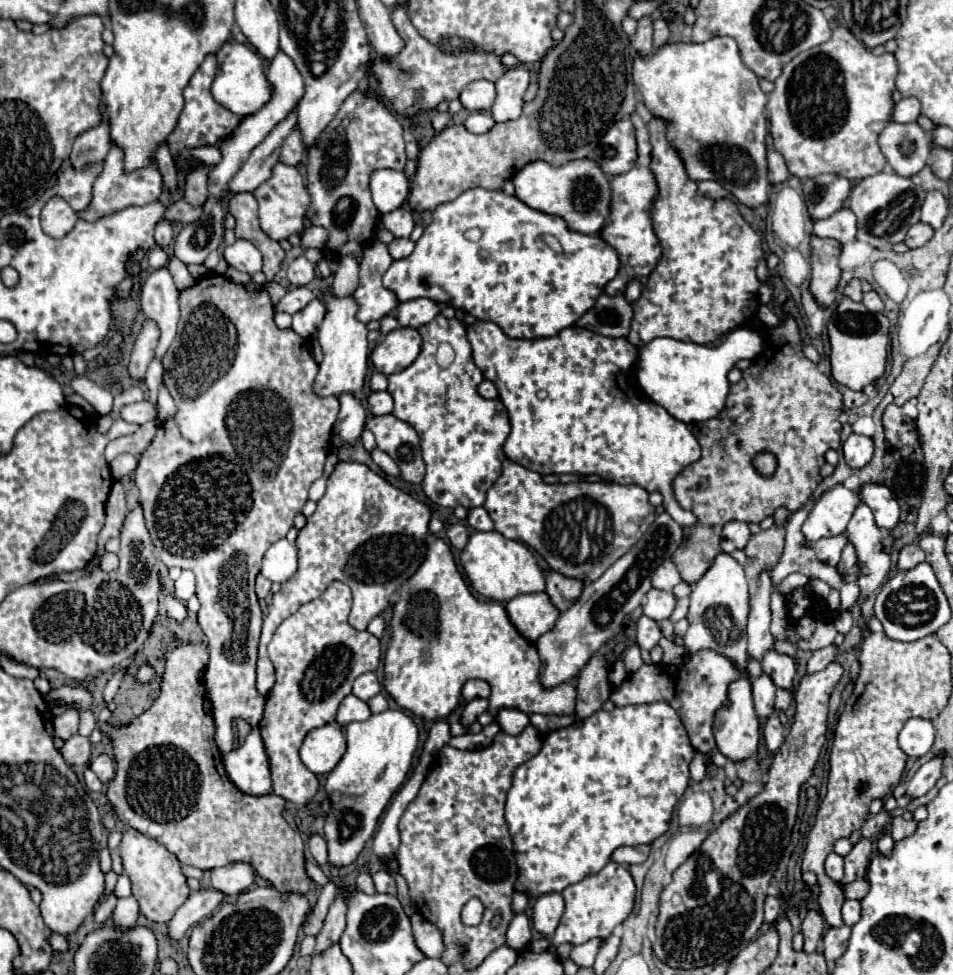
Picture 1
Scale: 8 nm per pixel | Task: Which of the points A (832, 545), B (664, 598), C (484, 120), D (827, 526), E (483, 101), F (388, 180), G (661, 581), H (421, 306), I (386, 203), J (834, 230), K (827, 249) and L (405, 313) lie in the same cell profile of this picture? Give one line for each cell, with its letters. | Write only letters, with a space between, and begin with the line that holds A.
A
B
C
D
E
F I
G
H L
J
K

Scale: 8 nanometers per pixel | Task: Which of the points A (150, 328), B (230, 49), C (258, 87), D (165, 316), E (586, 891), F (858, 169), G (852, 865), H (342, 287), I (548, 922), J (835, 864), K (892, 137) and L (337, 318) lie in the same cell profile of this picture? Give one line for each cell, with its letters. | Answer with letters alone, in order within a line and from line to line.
A
B C
D
E
F
G
H
I
J
K
L

